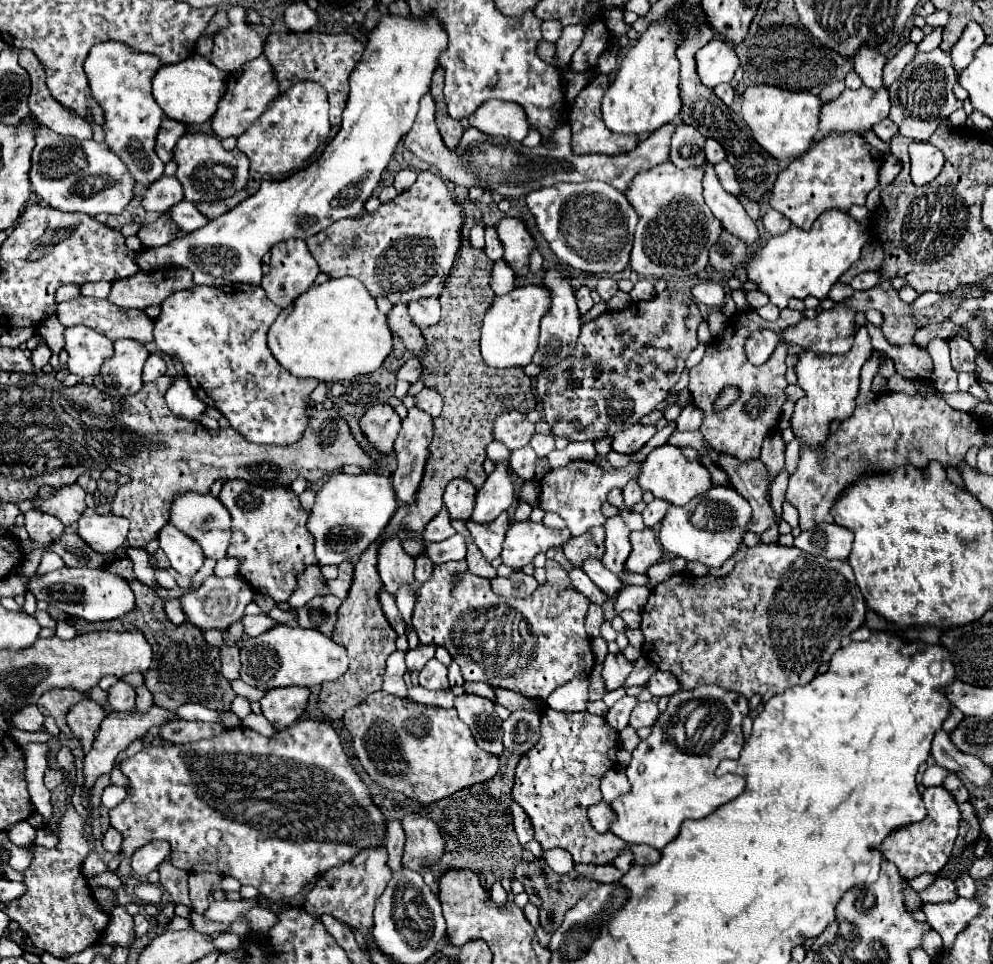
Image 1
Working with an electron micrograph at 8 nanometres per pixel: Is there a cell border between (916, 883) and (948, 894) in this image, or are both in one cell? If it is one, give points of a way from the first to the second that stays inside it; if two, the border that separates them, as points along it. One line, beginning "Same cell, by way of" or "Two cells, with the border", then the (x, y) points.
Two cells, with the border (918, 893), (921, 893), (921, 891), (924, 891), (925, 889), (927, 889), (927, 887), (933, 885), (933, 883), (935, 883), (935, 881), (939, 877)

